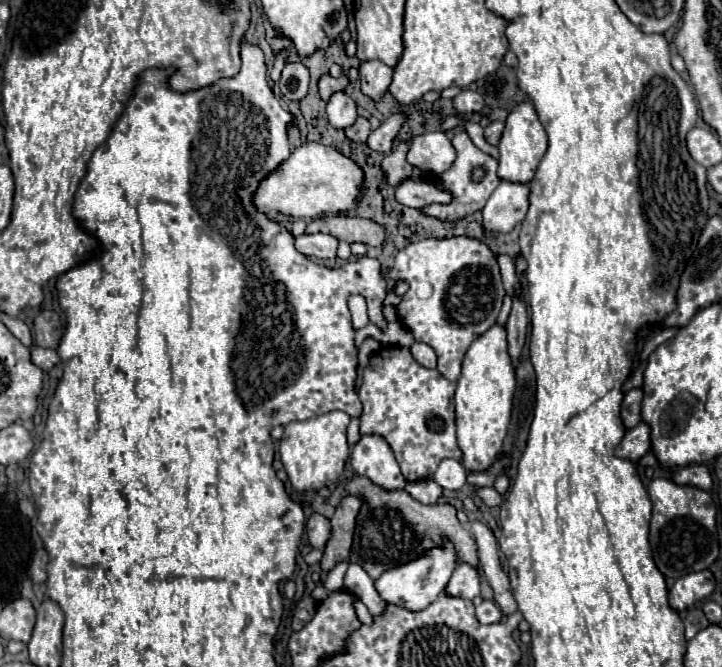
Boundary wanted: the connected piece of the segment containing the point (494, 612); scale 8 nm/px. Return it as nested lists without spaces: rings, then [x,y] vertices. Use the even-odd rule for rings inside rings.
[[[483,601],[483,603],[477,607],[475,617],[477,617],[477,621],[483,623],[483,625],[499,623],[499,621],[501,621],[501,609],[497,607],[495,601]]]

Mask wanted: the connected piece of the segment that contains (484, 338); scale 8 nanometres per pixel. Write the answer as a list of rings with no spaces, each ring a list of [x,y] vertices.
[[[493,325],[467,351],[463,359],[463,373],[455,389],[455,417],[457,441],[463,453],[463,467],[469,473],[479,473],[491,467],[501,451],[511,419],[511,399],[515,391],[515,369],[507,359],[505,329]]]

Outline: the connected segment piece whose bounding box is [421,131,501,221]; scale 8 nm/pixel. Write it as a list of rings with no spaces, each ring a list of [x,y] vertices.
[[[459,131],[451,139],[451,145],[455,147],[455,153],[457,153],[453,165],[447,171],[443,171],[441,175],[429,177],[429,181],[437,189],[445,189],[447,193],[451,193],[451,203],[447,203],[447,205],[433,203],[433,205],[425,205],[421,209],[423,215],[429,215],[429,217],[435,217],[435,219],[441,219],[441,221],[459,221],[467,215],[473,215],[475,211],[481,211],[485,207],[487,199],[491,197],[491,193],[501,183],[501,179],[497,177],[497,159],[493,159],[491,155],[477,149],[465,131]]]

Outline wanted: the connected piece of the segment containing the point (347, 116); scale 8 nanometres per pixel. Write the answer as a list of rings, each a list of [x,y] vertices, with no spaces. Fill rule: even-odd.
[[[335,93],[327,103],[327,117],[331,127],[347,129],[357,119],[357,105],[347,93]]]

